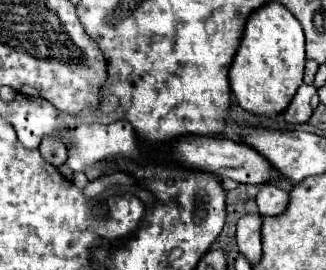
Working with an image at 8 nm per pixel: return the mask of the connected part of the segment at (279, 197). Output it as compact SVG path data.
M264 184L256 194L256 204L262 216L278 216L288 208L290 196L274 184Z

